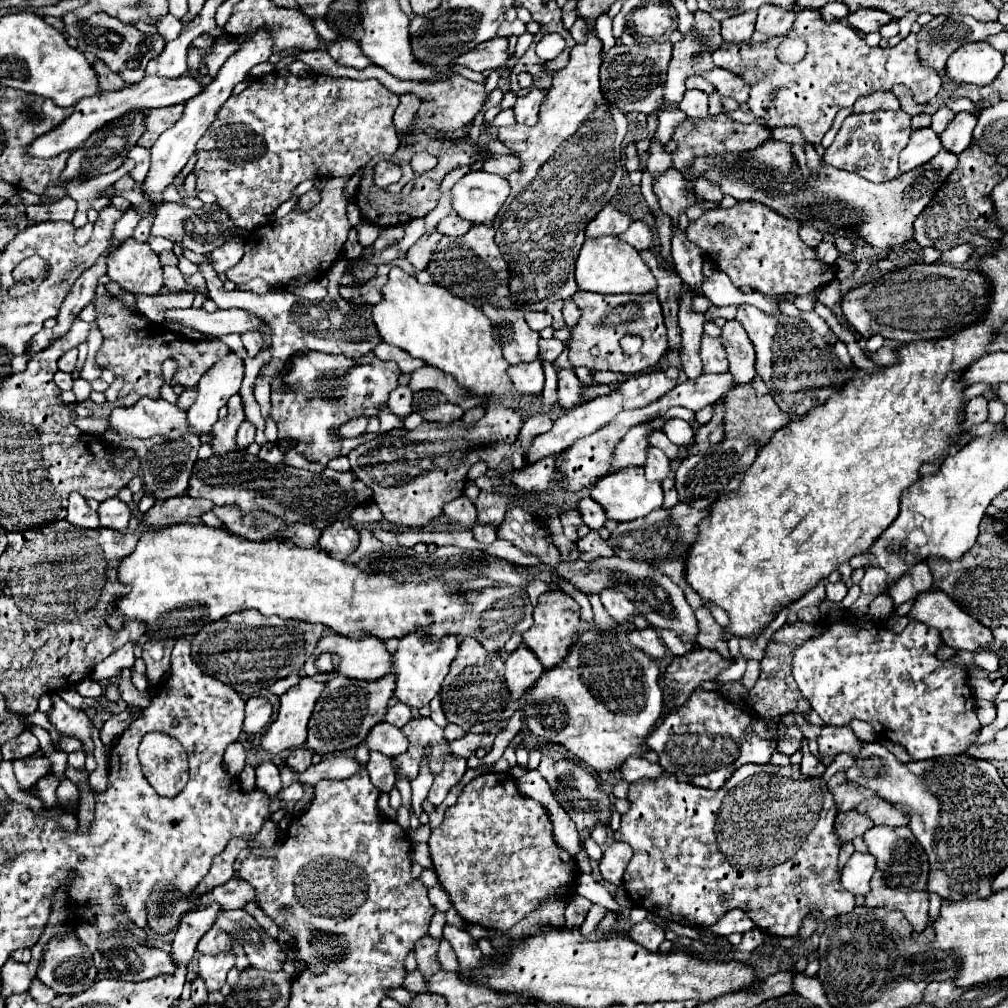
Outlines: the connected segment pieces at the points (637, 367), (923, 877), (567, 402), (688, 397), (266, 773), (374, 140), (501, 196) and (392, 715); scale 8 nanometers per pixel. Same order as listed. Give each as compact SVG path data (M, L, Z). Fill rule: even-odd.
M575 292L573 302L581 310L579 324L571 330L569 340L569 360L573 366L587 366L589 370L613 370L623 374L639 374L659 362L659 358L667 352L667 332L663 324L663 310L659 298L651 294L597 294L597 292ZM623 334L637 334L643 338L643 346L635 356L627 356L621 352L619 340ZM597 346L599 356L591 356L589 350Z
M873 826L871 830L865 832L863 840L869 846L869 852L877 858L877 870L883 872L883 880L887 882L887 886L901 892L927 890L927 880L929 880L927 854L919 844L915 844L915 838L907 826L899 826L899 828Z
M559 370L559 404L565 410L575 408L581 402L583 386L573 370Z
M731 372L701 374L695 380L685 380L685 382L677 384L673 390L663 394L659 400L647 404L645 408L623 412L623 424L627 424L627 428L629 428L635 424L647 422L651 418L665 416L665 412L671 406L685 406L685 408L697 412L699 408L725 398L733 386L735 386L735 382L733 382Z
M263 762L257 766L257 788L265 790L267 794L277 794L281 788L279 768L273 762Z
M271 74L261 76L255 82L251 82L247 86L247 90L243 90L239 96L231 96L219 108L213 124L207 128L207 134L203 134L203 138L197 142L197 164L193 168L193 174L197 180L197 190L213 192L217 196L217 204L223 206L223 210L229 214L229 218L235 222L235 226L245 228L245 230L255 230L255 226L263 226L263 222L267 222L267 216L273 214L279 204L283 204L285 200L289 200L293 196L295 188L303 180L315 180L315 178L327 178L327 176L353 176L355 170L365 166L369 160L383 158L383 156L389 158L399 148L399 140L395 134L395 126L393 126L393 112L397 106L399 106L399 96L389 92L375 78L353 80L353 78L333 78L333 76L325 76L325 74L309 74L305 78L299 78L299 76L291 74L287 78L277 80Z
M471 170L451 188L451 196L457 216L473 224L491 224L509 196L509 182L497 174Z
M395 702L395 704L389 706L385 720L391 722L393 726L401 728L401 726L405 726L411 720L411 708L407 704L403 704L403 702Z

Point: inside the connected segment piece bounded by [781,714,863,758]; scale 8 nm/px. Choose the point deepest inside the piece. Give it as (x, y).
(832, 740)

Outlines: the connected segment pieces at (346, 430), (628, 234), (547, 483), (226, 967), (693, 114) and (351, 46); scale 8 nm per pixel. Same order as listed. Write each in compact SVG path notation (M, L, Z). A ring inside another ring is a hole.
M365 416L358 417L342 425L339 429L341 438L354 438L366 431L368 419Z
M635 220L619 238L625 240L627 244L631 244L631 246L637 248L637 250L647 250L647 248L651 248L651 244L653 244L653 240L655 240L653 230L651 230L645 222L641 222L641 220Z
M543 458L535 464L511 472L511 484L525 492L549 490L557 472L557 458Z
M217 954L217 956L201 956L199 958L199 976L205 980L209 992L221 990L225 984L227 972L235 966L235 954Z
M687 90L683 100L679 102L679 108L693 120L707 118L707 94L703 90Z
M337 40L329 46L327 50L331 54L331 58L341 64L341 66L351 66L357 70L363 70L371 64L371 60L361 52L359 44L353 40Z

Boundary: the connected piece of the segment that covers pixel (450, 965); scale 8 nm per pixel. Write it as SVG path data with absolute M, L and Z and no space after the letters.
M441 938L441 942L439 942L437 958L439 958L443 970L451 970L451 972L457 972L457 970L459 970L459 966L457 966L457 958L455 958L455 952L453 952L451 944L449 944L445 938Z

